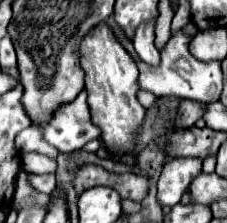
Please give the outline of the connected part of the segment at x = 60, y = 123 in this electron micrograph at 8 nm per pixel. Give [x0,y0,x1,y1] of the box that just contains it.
[42,92,100,152]

